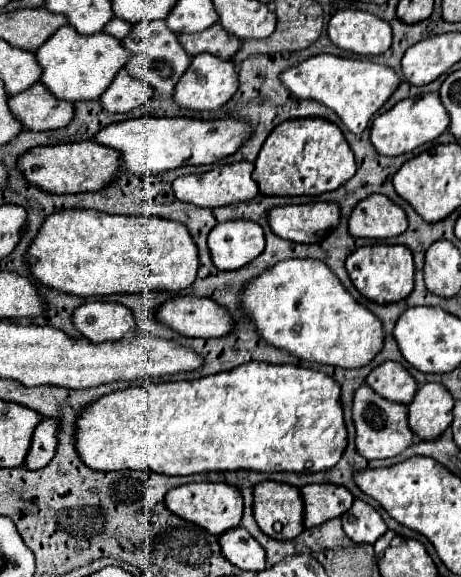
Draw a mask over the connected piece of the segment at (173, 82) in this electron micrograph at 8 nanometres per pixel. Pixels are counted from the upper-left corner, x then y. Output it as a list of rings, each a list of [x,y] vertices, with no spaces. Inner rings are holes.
[[[166,21],[136,23],[130,31],[130,35],[122,41],[122,45],[126,45],[126,49],[132,51],[132,59],[126,65],[128,73],[132,73],[132,77],[136,77],[136,79],[150,83],[152,89],[158,91],[162,99],[172,97],[174,87],[178,85],[180,77],[186,73],[186,69],[192,63],[192,57],[180,45],[178,35],[166,27]]]

